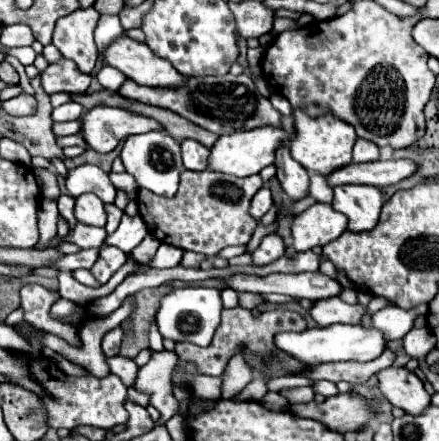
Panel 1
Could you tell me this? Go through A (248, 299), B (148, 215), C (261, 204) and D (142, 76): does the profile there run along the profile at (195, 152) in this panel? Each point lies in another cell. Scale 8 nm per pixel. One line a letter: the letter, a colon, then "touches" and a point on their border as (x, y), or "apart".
A: apart
B: touches (195, 170)
C: apart
D: apart

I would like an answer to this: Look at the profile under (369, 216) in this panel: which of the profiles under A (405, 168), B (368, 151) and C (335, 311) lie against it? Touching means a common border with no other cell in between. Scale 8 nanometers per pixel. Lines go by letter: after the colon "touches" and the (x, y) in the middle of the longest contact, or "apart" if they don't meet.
A: touches (358, 184)
B: apart
C: apart

